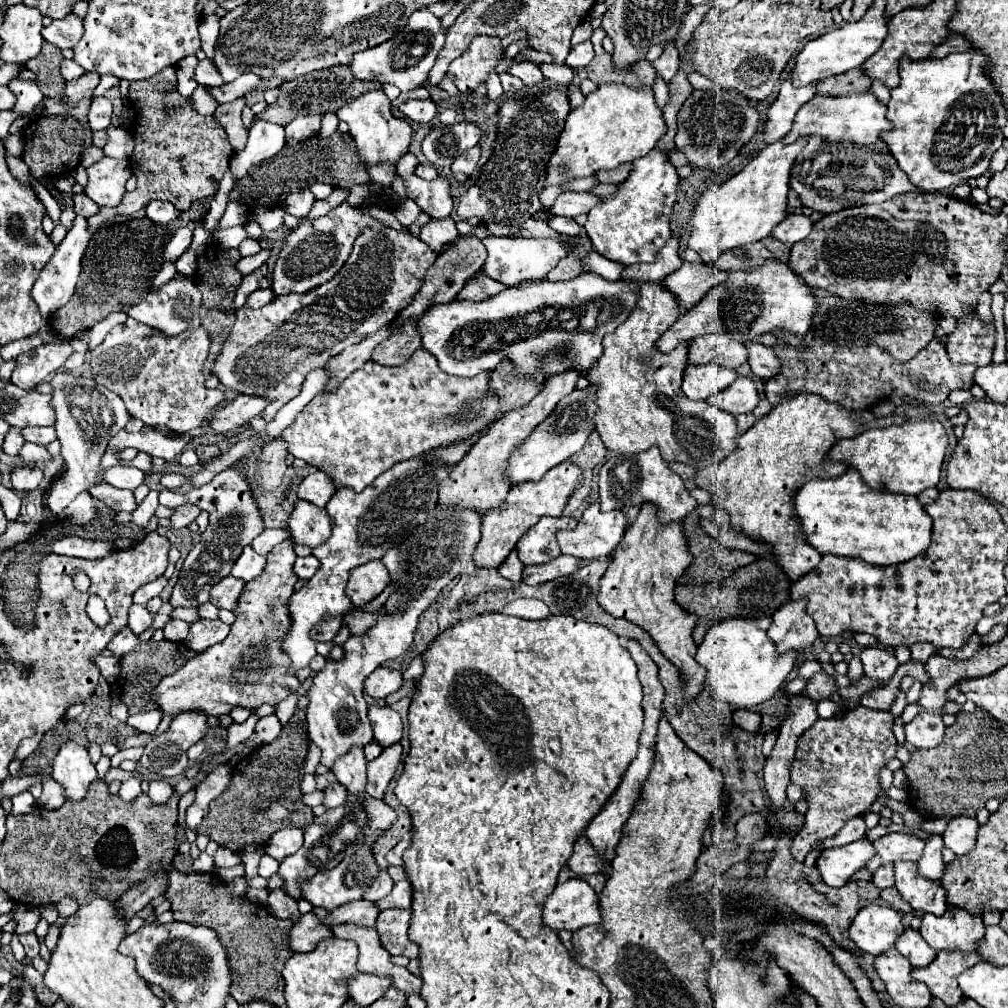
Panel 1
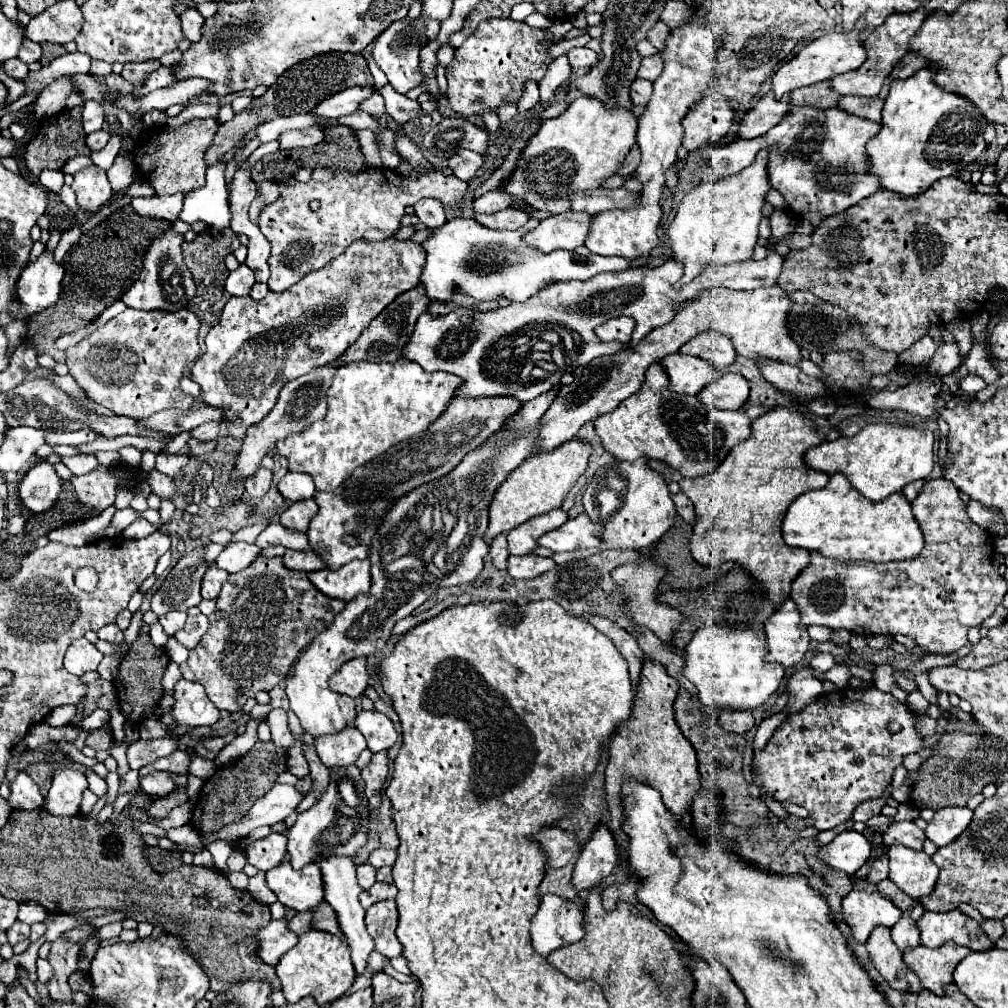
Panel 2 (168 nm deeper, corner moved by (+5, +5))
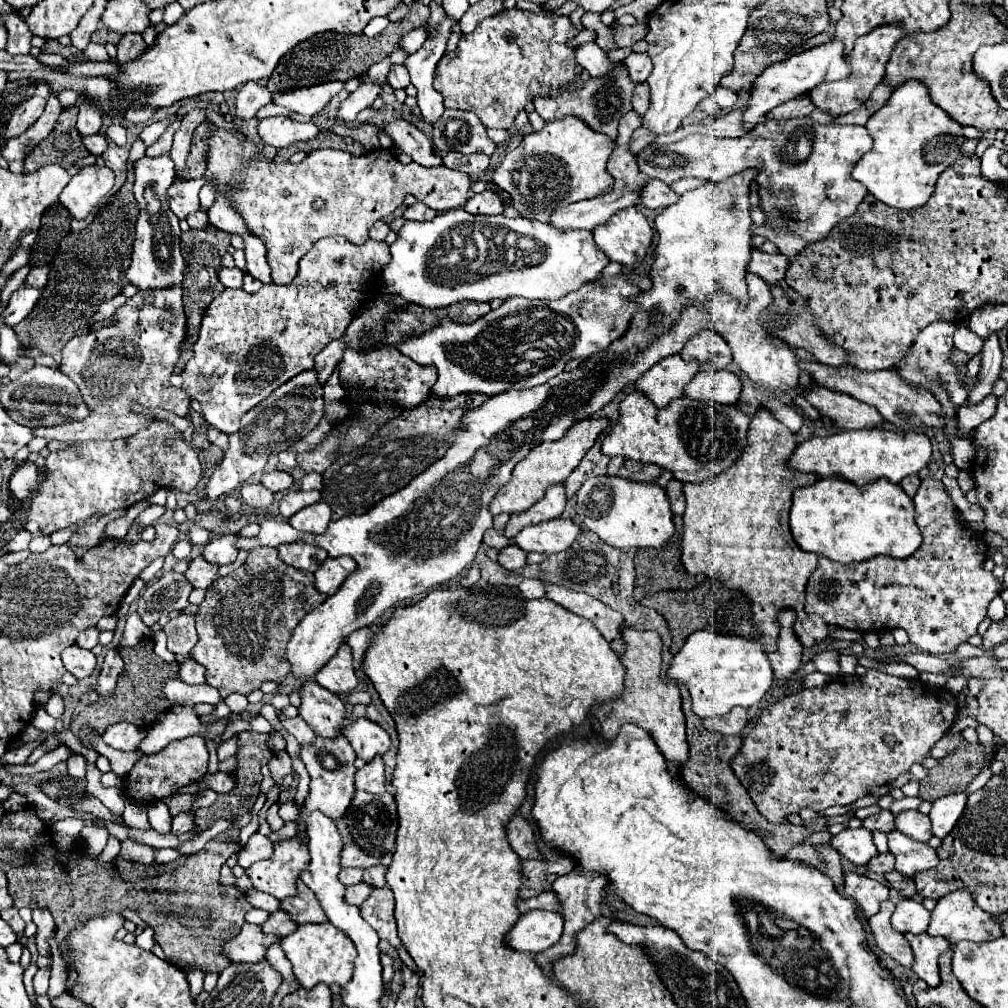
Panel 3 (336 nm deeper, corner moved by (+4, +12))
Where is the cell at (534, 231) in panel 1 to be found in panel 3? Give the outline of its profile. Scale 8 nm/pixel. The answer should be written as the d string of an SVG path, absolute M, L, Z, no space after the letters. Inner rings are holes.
M486 189L480 195L474 195L468 203L466 203L466 211L476 213L476 215L502 215L504 213L504 201L500 199L498 193Z

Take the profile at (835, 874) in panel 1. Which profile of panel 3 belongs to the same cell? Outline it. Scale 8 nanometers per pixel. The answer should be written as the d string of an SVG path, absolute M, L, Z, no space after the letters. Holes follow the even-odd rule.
M864 827L844 829L842 833L830 839L830 845L854 865L866 865L874 855L878 855L876 845L872 841L872 833Z

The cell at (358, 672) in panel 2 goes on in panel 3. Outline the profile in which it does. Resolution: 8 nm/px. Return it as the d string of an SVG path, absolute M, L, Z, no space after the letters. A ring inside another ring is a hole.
M344 643L338 655L334 655L334 659L322 671L318 671L316 683L332 693L352 693L356 689L358 679L356 679L354 665L352 665L350 645Z

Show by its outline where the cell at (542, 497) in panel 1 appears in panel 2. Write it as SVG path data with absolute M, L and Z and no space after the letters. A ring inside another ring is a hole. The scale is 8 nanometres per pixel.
M573 438L573 442L565 442L565 446L557 446L553 454L533 454L529 456L517 470L509 474L509 478L495 492L495 498L489 508L489 528L485 534L485 542L491 542L501 532L511 532L533 516L545 514L553 508L559 508L567 496L567 492L575 486L577 478L585 472L591 456L589 442L581 438Z

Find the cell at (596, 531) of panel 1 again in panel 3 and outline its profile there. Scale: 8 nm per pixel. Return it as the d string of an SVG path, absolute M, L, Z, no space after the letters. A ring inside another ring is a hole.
M554 519L544 521L540 525L530 525L514 537L514 543L524 551L546 551L546 553L560 553L566 551L578 537L582 535L580 525L572 519Z

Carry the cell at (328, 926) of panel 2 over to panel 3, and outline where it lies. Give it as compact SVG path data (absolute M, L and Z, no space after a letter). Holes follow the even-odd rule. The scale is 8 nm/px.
M298 881L298 893L290 899L282 901L282 909L290 913L296 923L326 923L326 913L320 907L318 897Z

